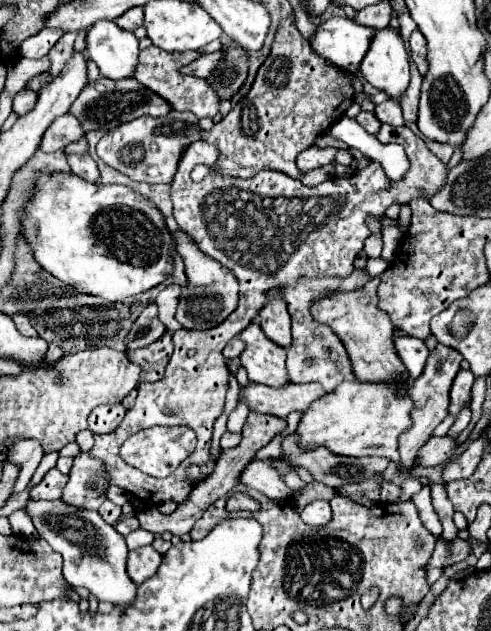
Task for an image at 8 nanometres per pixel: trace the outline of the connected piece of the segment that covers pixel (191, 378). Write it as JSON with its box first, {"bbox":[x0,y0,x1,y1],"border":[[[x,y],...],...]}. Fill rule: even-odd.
{"bbox":[92,125,448,505],"border":[[[382,125],[380,133],[376,137],[378,137],[380,143],[398,143],[398,145],[404,147],[404,151],[408,155],[408,161],[410,161],[410,169],[400,181],[390,181],[378,161],[370,161],[356,175],[332,177],[332,179],[322,181],[316,187],[306,187],[298,179],[292,179],[286,173],[272,171],[272,169],[258,171],[250,179],[238,179],[238,177],[228,177],[228,175],[222,175],[222,173],[216,171],[216,161],[220,157],[220,151],[214,145],[210,145],[206,141],[196,141],[184,151],[184,157],[180,159],[180,165],[178,165],[178,173],[172,181],[174,219],[200,245],[200,249],[204,253],[208,253],[210,257],[214,257],[216,261],[220,261],[222,265],[226,265],[228,269],[232,269],[236,273],[236,277],[240,281],[240,303],[238,303],[236,311],[224,323],[220,323],[216,329],[196,331],[196,333],[190,333],[186,329],[176,331],[172,335],[174,353],[172,353],[172,359],[168,363],[168,371],[164,373],[164,377],[158,383],[140,385],[136,405],[132,409],[128,409],[124,421],[112,433],[96,435],[92,455],[106,463],[106,469],[108,469],[114,485],[122,487],[124,491],[132,493],[134,497],[138,497],[138,499],[142,499],[144,503],[150,503],[150,505],[160,505],[164,501],[174,501],[174,503],[180,505],[180,503],[188,501],[188,495],[192,493],[194,483],[200,483],[200,481],[208,479],[210,473],[216,467],[216,459],[210,455],[212,427],[214,427],[214,421],[224,411],[224,397],[226,397],[226,391],[228,391],[228,377],[230,377],[230,371],[228,371],[228,365],[226,365],[226,357],[222,355],[222,349],[226,347],[226,343],[232,337],[236,337],[242,329],[246,329],[254,321],[254,317],[262,309],[266,293],[280,287],[280,285],[294,285],[302,277],[308,277],[308,279],[316,279],[316,277],[340,277],[340,279],[344,279],[344,277],[348,277],[354,271],[356,255],[362,251],[364,241],[370,237],[370,229],[366,227],[366,217],[382,217],[384,215],[384,211],[386,211],[386,193],[390,193],[392,203],[402,205],[402,203],[410,203],[412,199],[418,199],[418,197],[432,199],[442,189],[442,185],[446,181],[446,175],[448,175],[448,169],[442,161],[438,161],[434,157],[432,151],[426,149],[424,141],[418,135],[414,135],[406,127]],[[198,163],[204,163],[204,165],[210,167],[210,173],[204,177],[202,183],[194,183],[190,179],[190,171]],[[154,425],[188,425],[198,435],[196,453],[192,453],[192,457],[188,457],[180,465],[180,469],[172,477],[166,477],[166,479],[150,477],[150,475],[146,475],[146,473],[124,463],[122,457],[118,455],[120,445],[124,443],[124,439],[128,439],[132,433],[138,433],[138,429],[146,429],[146,427],[154,427]],[[190,465],[202,467],[196,481],[190,481],[190,477],[186,475],[186,469]]]}

